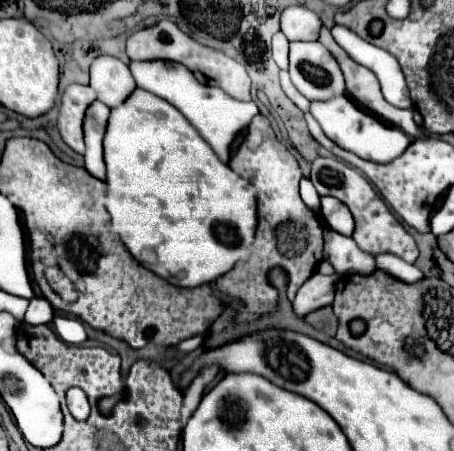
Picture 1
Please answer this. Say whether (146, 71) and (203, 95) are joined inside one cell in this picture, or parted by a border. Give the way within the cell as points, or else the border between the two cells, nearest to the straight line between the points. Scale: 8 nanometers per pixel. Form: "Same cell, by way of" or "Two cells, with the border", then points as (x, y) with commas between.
Same cell, by way of (160, 86)

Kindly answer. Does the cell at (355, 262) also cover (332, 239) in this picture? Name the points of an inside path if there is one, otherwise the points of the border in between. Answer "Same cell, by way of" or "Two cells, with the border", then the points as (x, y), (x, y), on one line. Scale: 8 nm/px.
Same cell, by way of (355, 252)

